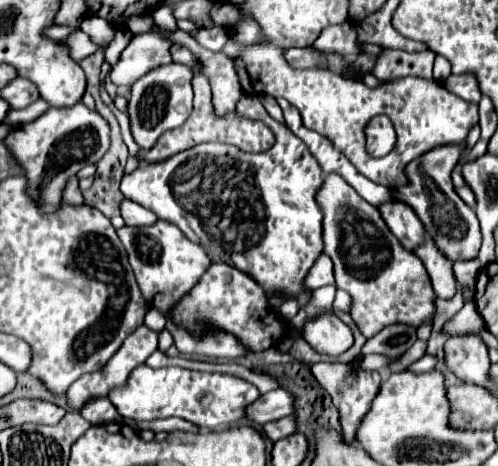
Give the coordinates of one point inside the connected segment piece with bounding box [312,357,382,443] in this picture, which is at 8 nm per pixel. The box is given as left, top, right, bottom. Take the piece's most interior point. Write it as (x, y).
(351, 388)

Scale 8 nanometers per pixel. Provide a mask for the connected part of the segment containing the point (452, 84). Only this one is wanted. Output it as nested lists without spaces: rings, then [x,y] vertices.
[[[462,73],[462,75],[450,75],[444,81],[444,87],[450,89],[454,95],[478,103],[480,101],[480,89],[478,89],[478,79],[472,73]]]

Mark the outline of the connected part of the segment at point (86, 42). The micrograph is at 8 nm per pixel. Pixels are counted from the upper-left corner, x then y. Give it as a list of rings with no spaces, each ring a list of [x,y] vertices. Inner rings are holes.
[[[80,29],[72,31],[66,39],[66,43],[70,45],[70,57],[74,57],[74,61],[80,61],[84,57],[88,57],[90,53],[94,53],[98,47],[90,41],[90,37],[86,33],[82,33]]]

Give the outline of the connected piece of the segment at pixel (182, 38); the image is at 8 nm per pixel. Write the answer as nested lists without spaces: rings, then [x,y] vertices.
[[[174,31],[170,33],[170,41],[188,45],[188,49],[194,53],[200,64],[200,73],[208,77],[212,87],[212,107],[218,117],[224,117],[234,111],[236,103],[242,97],[242,87],[238,83],[236,69],[232,61],[222,52],[212,52],[202,49],[188,33]]]

